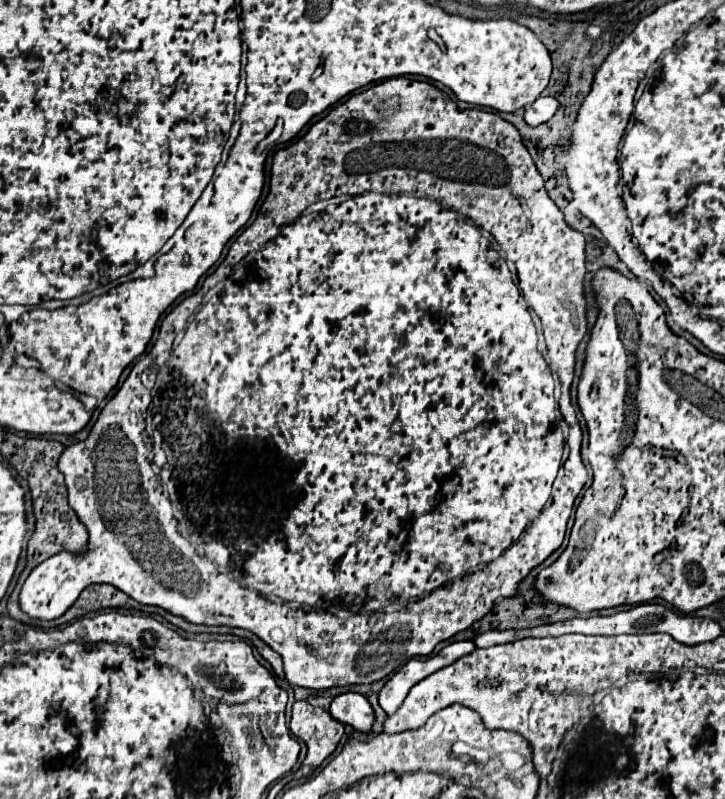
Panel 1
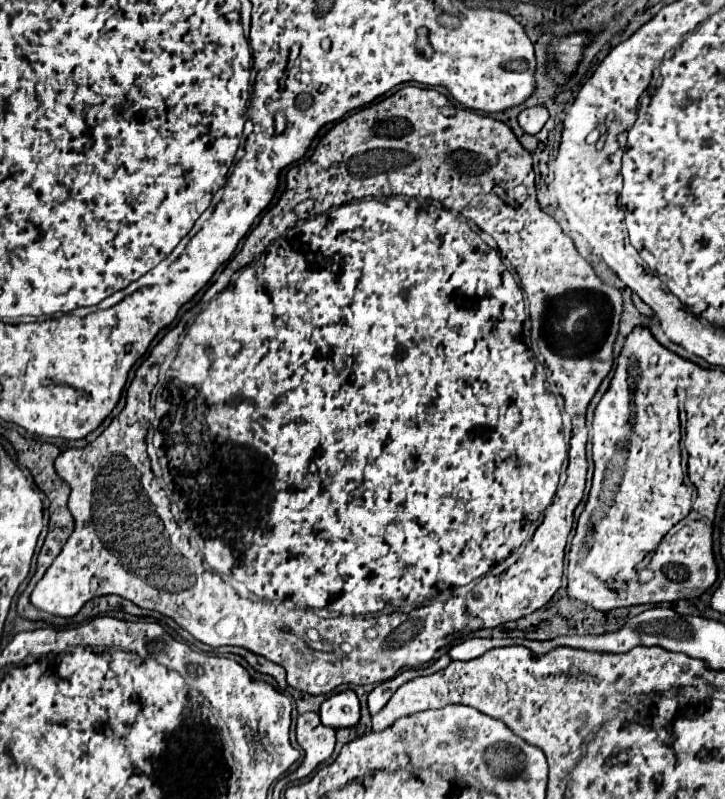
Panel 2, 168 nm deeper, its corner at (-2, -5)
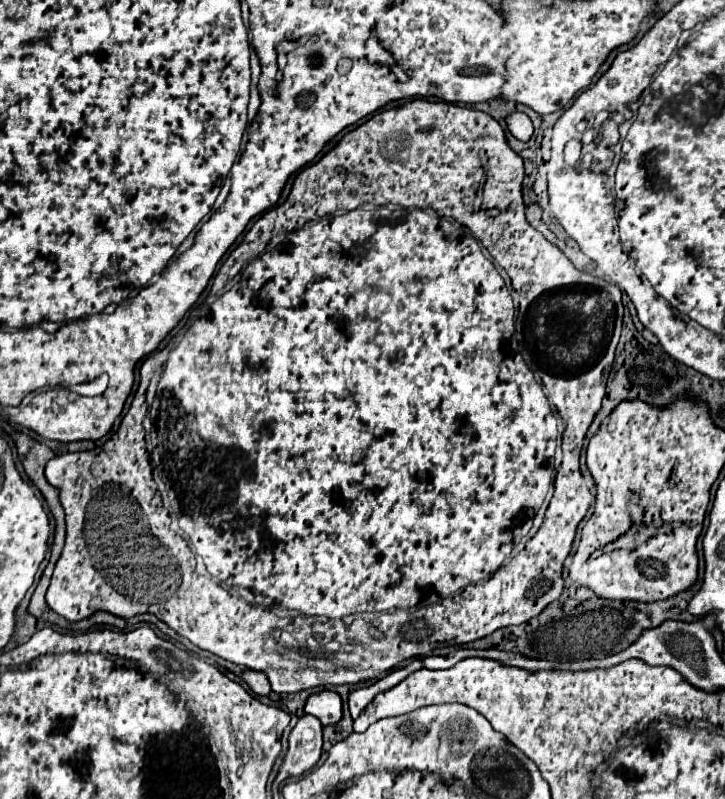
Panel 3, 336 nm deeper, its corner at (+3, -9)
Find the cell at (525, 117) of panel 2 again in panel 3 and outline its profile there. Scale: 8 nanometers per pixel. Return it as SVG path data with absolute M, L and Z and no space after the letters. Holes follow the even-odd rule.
M511 113L507 117L507 127L511 135L517 137L519 141L529 141L533 135L533 123L525 113Z

